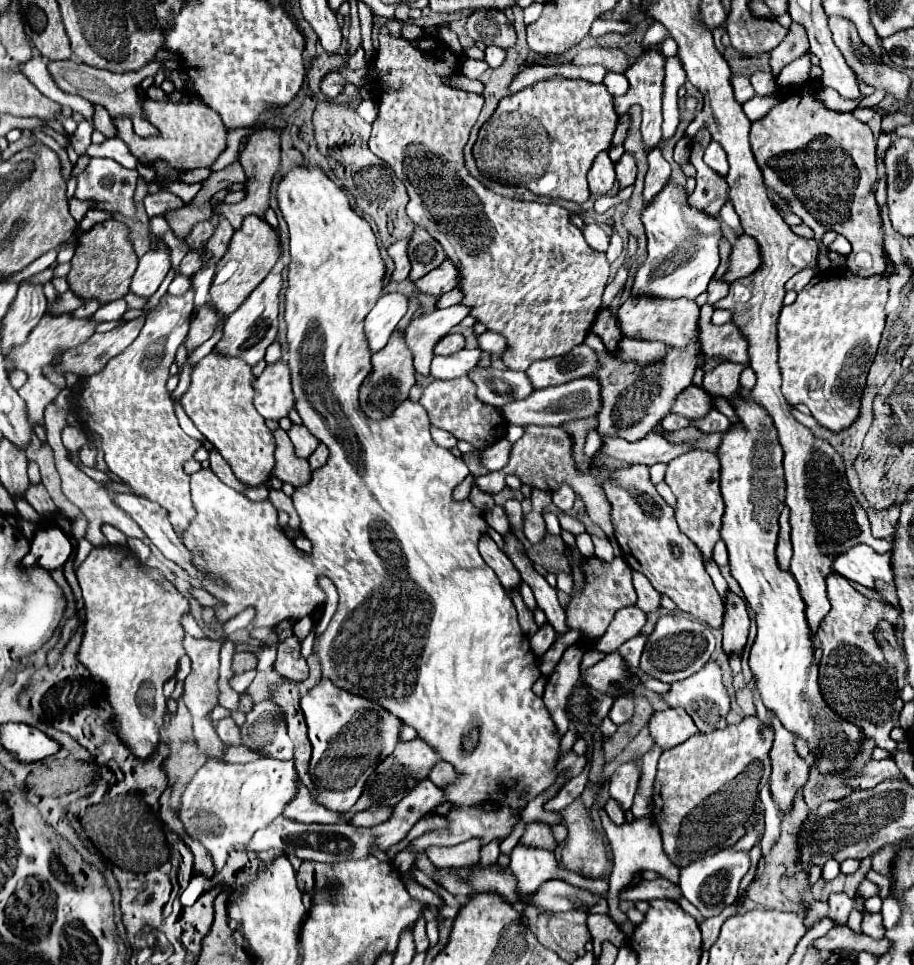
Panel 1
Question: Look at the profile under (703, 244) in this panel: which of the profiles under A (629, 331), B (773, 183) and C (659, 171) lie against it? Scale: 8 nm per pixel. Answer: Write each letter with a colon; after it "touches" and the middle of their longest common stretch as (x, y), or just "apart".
A: touches (663, 298)
B: apart
C: touches (657, 193)

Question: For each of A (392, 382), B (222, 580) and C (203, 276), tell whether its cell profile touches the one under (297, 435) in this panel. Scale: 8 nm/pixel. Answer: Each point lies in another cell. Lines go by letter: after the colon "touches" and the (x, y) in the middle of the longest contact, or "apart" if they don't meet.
A: apart
B: touches (310, 433)
C: apart

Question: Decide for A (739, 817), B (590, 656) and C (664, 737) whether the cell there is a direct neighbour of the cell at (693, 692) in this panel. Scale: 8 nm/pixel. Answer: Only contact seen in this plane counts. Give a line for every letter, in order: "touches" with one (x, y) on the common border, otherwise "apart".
A: touches (714, 729)
B: apart
C: touches (689, 716)

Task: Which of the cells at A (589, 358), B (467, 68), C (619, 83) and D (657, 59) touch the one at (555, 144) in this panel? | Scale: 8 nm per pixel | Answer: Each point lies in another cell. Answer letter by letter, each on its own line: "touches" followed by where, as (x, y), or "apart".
A: apart
B: apart
C: touches (607, 90)
D: touches (614, 107)

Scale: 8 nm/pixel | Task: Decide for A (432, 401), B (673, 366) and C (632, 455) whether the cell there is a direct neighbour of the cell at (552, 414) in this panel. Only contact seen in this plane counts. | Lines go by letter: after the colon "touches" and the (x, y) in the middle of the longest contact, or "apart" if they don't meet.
A: touches (502, 415)
B: touches (600, 393)
C: apart

